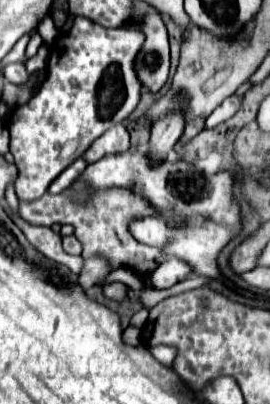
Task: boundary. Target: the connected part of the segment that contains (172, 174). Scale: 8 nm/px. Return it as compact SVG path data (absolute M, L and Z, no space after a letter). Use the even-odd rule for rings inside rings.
M129 148L119 154L107 154L99 162L85 168L81 174L85 182L93 190L101 188L131 188L143 194L153 206L157 206L163 216L145 218L131 224L133 236L149 246L159 246L165 254L175 256L191 264L193 272L221 278L217 258L221 250L239 236L243 222L241 222L241 208L233 194L235 174L231 170L221 170L211 176L203 176L193 168L193 162L187 158L177 158L175 162L157 162L153 164L147 152L139 152L137 148ZM167 216L181 216L187 220L185 228L171 228Z

